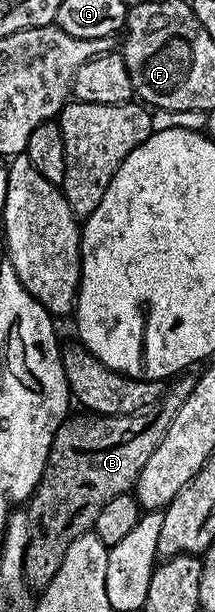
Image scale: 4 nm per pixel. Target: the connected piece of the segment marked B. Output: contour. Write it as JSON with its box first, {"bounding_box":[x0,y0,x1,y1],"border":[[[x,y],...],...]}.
{"bounding_box":[24,374,196,590],"border":[[[181,374],[165,387],[162,398],[146,410],[121,416],[69,415],[54,434],[48,461],[36,493],[27,501],[30,518],[30,542],[26,546],[24,578],[29,589],[43,590],[58,574],[58,566],[74,538],[91,532],[102,506],[118,494],[132,492],[142,466],[166,438],[174,414],[190,398],[196,376]]]}

